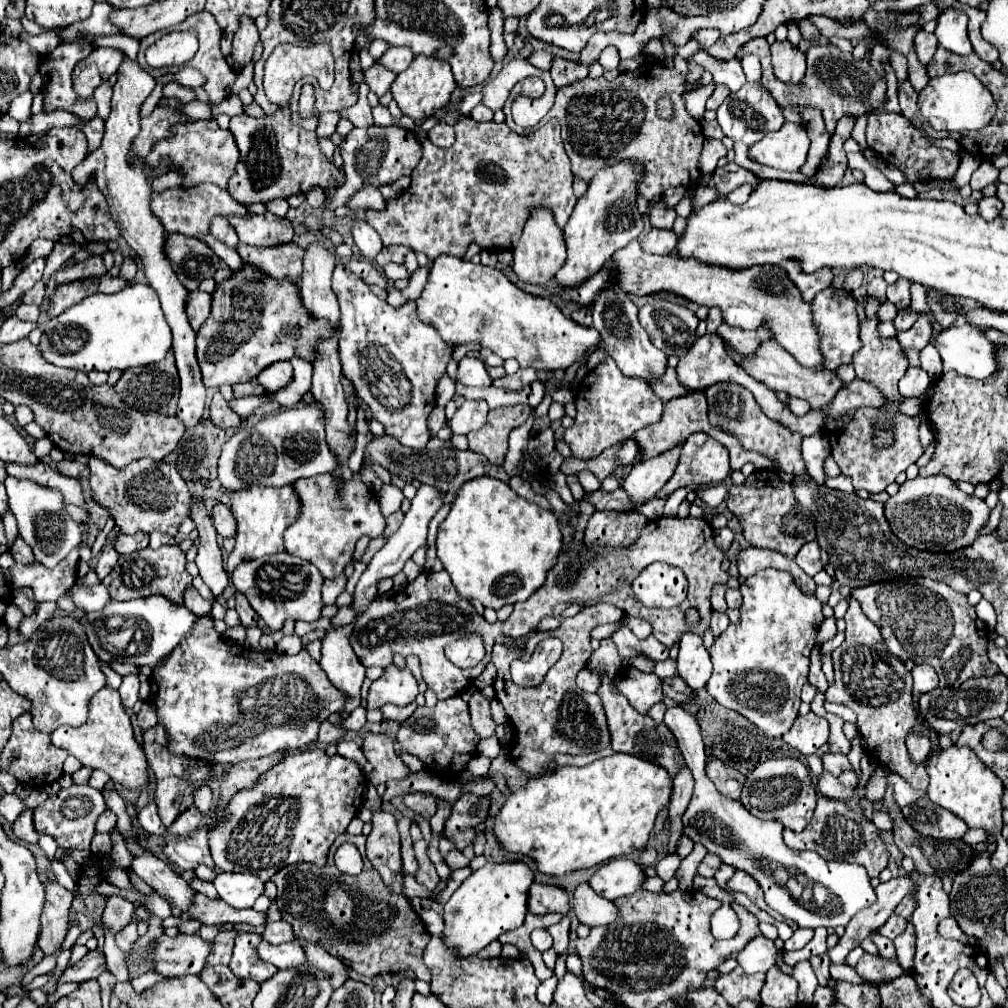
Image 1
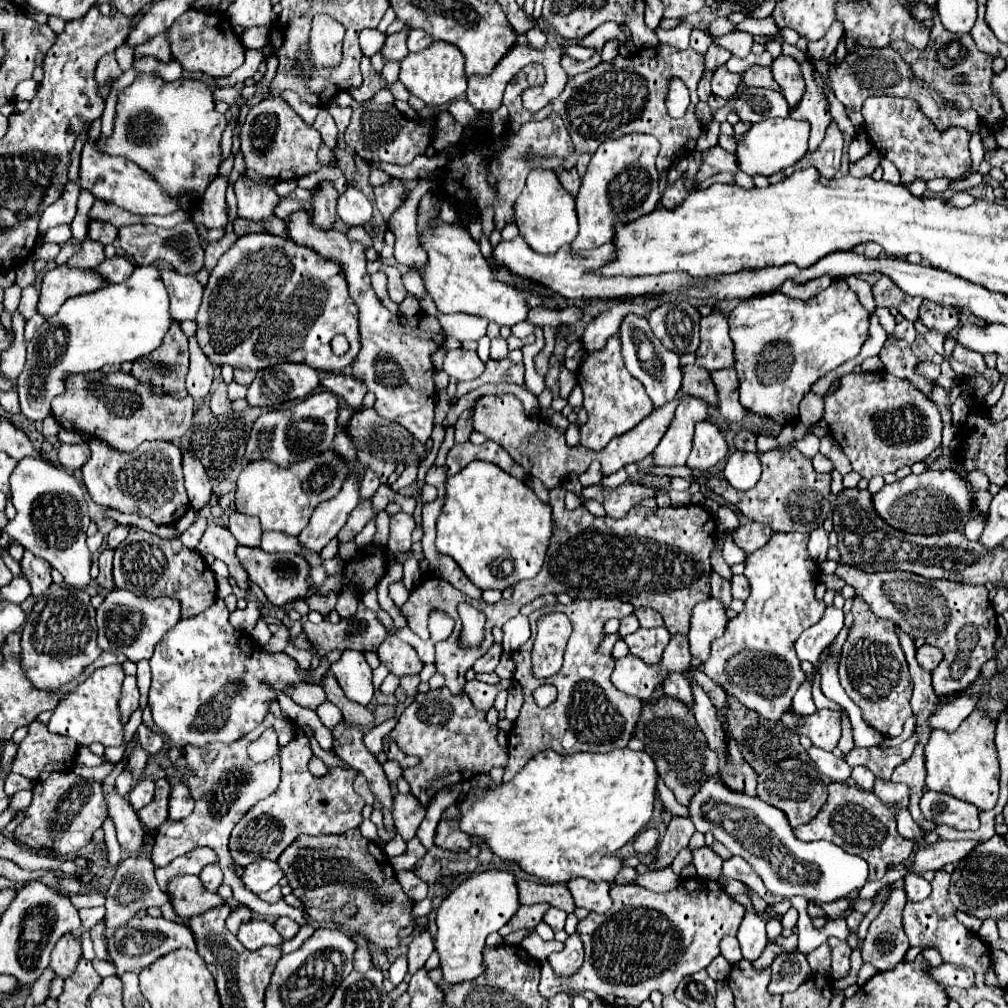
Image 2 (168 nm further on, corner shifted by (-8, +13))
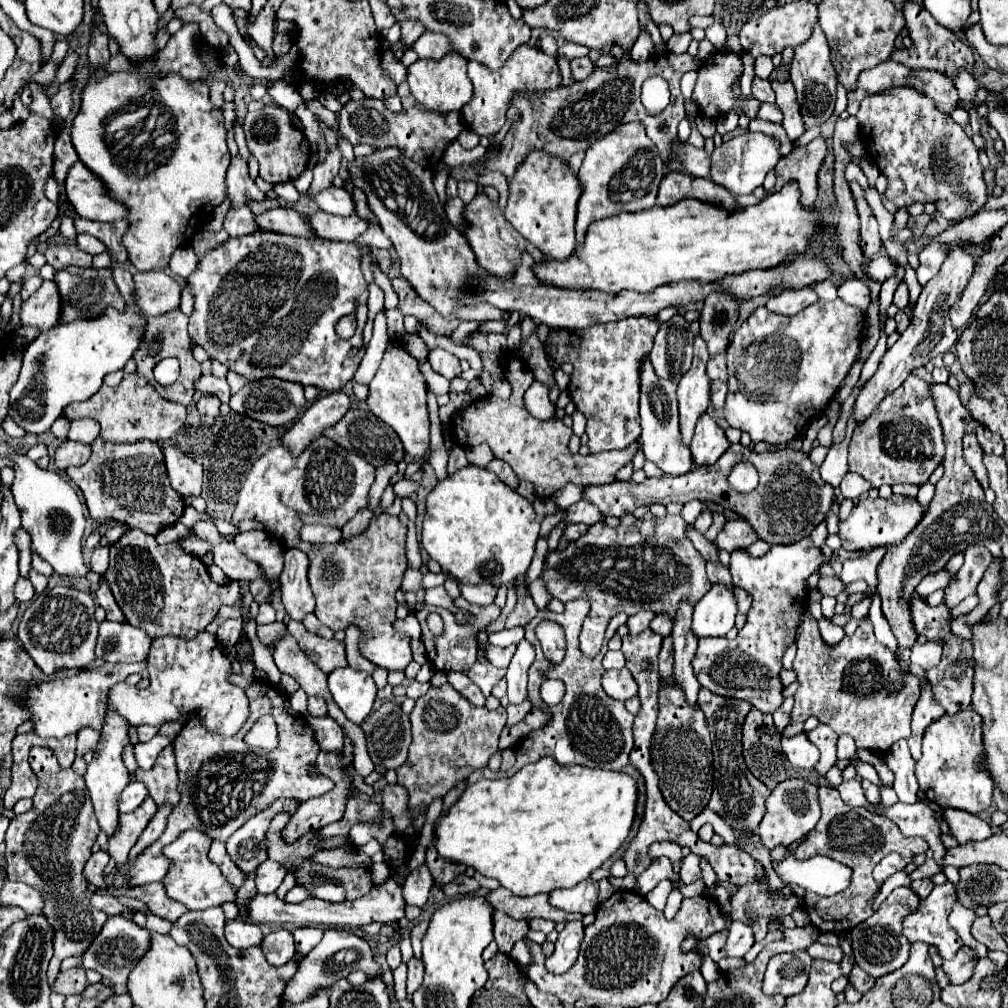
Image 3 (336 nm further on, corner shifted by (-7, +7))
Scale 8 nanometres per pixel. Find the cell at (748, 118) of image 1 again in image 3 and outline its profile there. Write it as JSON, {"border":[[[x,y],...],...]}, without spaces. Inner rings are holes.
{"border":[[[761,103],[761,109],[759,109],[759,119],[767,119],[767,121],[773,121],[773,123],[781,123],[783,115],[779,111],[777,105],[771,105],[771,103]]]}

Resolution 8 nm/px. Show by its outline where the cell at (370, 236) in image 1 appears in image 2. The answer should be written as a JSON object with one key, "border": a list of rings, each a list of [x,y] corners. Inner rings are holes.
{"border":[[[348,187],[348,191],[338,197],[336,209],[338,209],[338,217],[350,227],[352,225],[364,227],[372,219],[372,203],[356,187]]]}

